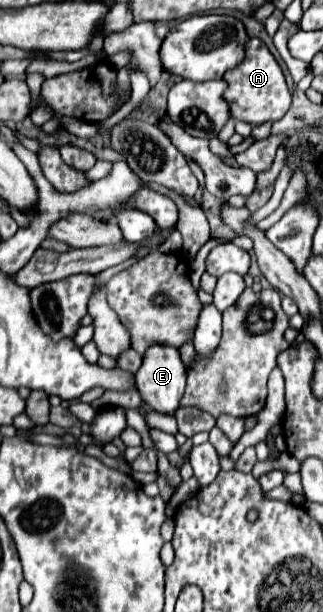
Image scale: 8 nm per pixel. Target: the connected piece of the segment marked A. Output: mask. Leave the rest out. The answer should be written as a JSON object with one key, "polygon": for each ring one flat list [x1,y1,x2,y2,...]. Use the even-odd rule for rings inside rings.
{"polygon":[[257,37,245,43,245,59,235,69,229,69,223,75,223,79,227,81,227,89,223,97,229,105,231,117,235,117,237,121,245,121,251,125,261,125,267,121,273,123,281,119,291,107,291,93,289,93,285,75,279,63,275,61,275,57,271,55,271,51]]}

